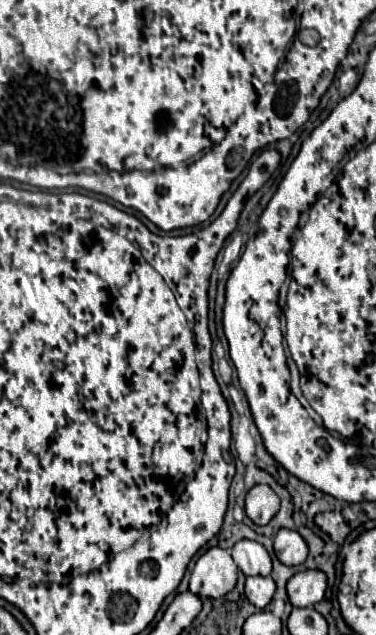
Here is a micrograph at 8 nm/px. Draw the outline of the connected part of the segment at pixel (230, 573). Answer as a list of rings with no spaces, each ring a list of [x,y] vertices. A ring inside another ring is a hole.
[[[210,548],[198,558],[190,574],[190,592],[200,600],[220,598],[228,594],[238,578],[238,566],[228,550]]]

